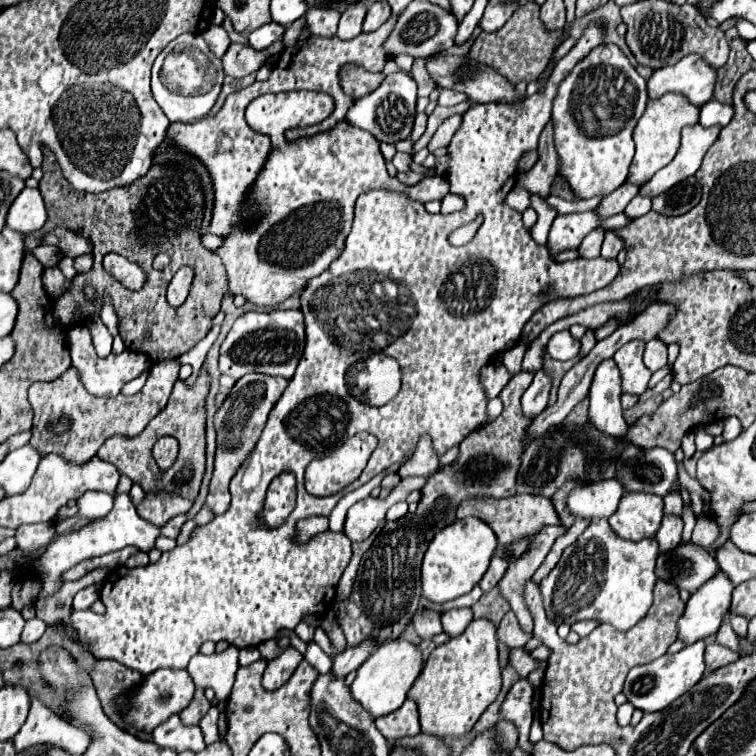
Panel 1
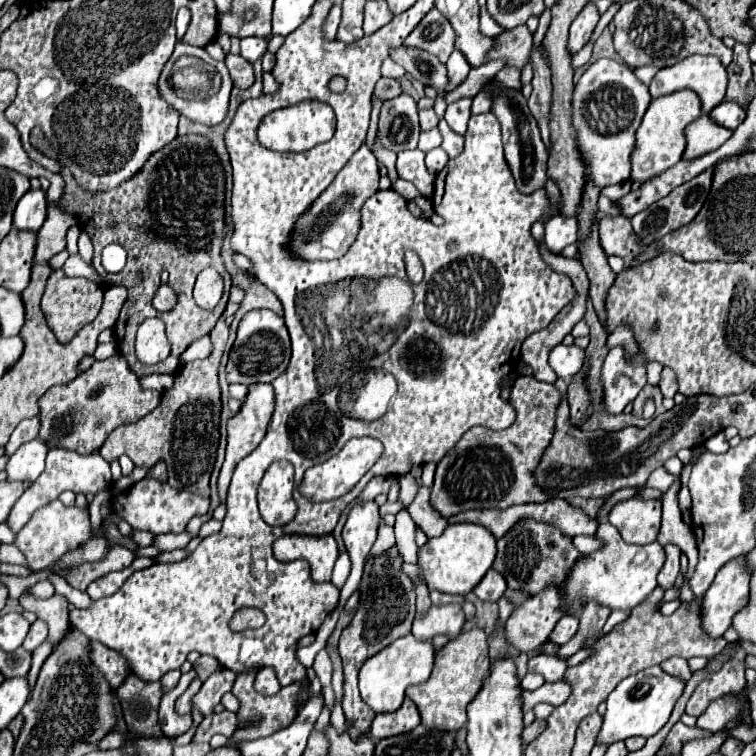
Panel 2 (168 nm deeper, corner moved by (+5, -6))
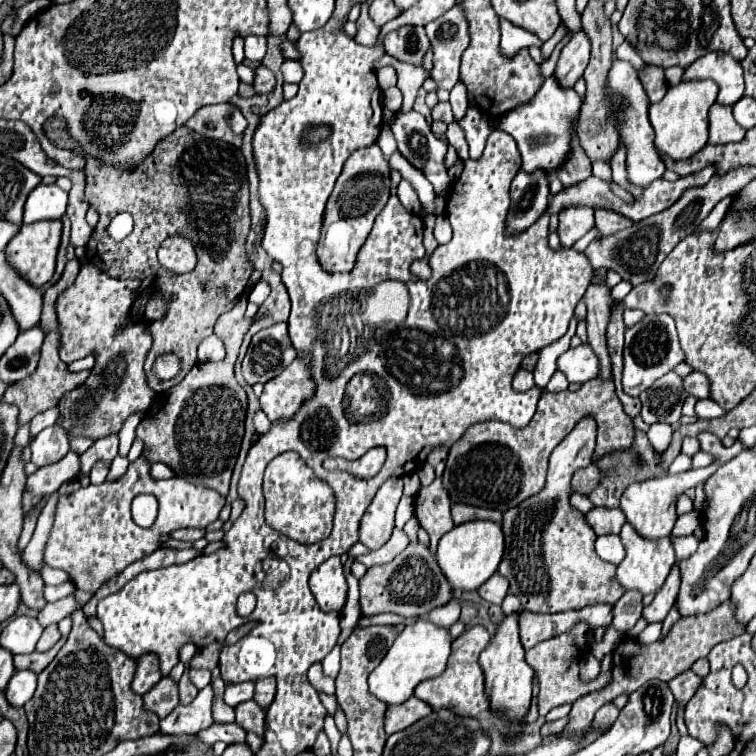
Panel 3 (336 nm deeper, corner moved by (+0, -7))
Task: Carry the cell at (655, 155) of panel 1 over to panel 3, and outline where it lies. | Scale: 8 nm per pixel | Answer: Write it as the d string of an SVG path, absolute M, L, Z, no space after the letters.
M691 81L669 87L659 103L649 107L649 119L655 129L655 145L671 159L689 159L707 143L707 111L715 103L717 85L713 81Z

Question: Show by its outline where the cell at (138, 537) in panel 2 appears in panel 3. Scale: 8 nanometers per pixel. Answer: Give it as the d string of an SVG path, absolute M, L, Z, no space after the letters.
M179 529L179 531L173 531L169 537L173 537L175 540L189 541L189 543L193 543L193 541L201 539L203 535L205 535L203 529Z

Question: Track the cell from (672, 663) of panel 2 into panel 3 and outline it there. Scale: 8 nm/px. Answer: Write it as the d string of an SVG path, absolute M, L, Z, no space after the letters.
M685 671L679 677L671 679L673 683L669 685L669 689L673 691L674 698L677 702L678 708L685 708L687 702L691 699L691 695L695 693L695 689L701 683L701 677L695 675L693 671Z

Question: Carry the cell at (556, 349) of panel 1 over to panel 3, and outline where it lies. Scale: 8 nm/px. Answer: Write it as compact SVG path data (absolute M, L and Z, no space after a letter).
M579 345L559 355L557 369L563 371L571 383L585 383L597 377L599 361L589 345Z

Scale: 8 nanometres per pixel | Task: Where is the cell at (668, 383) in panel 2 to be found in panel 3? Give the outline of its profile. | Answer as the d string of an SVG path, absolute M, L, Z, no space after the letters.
M697 371L689 373L687 377L683 377L683 389L689 395L697 397L697 399L709 397L709 381L707 381L707 377L703 373L697 373Z

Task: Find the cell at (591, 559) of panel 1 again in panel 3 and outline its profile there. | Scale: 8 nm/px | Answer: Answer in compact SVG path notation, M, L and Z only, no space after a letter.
M629 523L623 525L619 537L621 537L621 543L623 543L627 555L617 565L615 579L621 583L621 587L625 587L625 591L639 591L641 595L655 595L663 587L663 583L665 583L665 579L669 575L669 569L675 563L675 553L673 553L671 539L663 537L663 539L647 541L643 537L639 537Z

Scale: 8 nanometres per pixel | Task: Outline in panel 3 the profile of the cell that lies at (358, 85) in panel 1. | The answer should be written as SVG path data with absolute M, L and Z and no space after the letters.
M391 87L391 89L382 91L381 100L387 109L397 111L401 107L401 91L399 91L399 87Z

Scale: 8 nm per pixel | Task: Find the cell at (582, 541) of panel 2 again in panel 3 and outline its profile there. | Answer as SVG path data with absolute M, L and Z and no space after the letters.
M599 535L595 539L595 551L603 561L609 561L613 565L619 565L625 557L625 549L617 535Z

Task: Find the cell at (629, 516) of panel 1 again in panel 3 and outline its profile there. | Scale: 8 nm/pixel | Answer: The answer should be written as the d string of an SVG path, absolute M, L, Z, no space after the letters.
M703 433L699 437L699 441L707 447L707 453L713 455L713 463L707 465L707 467L701 467L701 469L693 469L693 471L685 471L685 473L679 473L679 475L661 475L661 477L653 477L653 479L647 479L643 483L633 483L625 489L623 497L621 497L621 511L623 515L627 517L627 523L645 539L661 539L661 537L669 537L671 535L671 529L675 525L675 519L677 519L677 511L675 511L675 499L679 493L687 491L689 487L697 487L699 483L707 481L711 473L715 473L721 465L725 465L727 461L731 461L737 453L743 451L743 443L737 439L731 447L725 447L715 435L711 433Z

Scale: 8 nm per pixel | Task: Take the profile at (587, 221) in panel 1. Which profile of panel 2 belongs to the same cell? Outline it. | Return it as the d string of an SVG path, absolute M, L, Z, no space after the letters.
M554 216L546 222L546 246L550 252L560 252L564 246L576 242L576 232L578 232L578 222L576 218L568 216Z

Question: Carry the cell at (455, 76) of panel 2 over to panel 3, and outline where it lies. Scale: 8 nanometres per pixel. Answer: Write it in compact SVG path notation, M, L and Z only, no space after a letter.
M457 83L453 89L451 89L451 99L449 99L451 107L453 107L453 115L455 119L461 119L469 107L469 97L465 95L465 83Z

